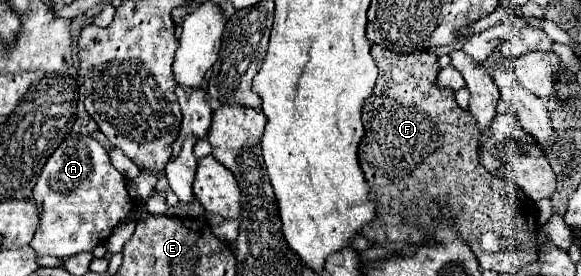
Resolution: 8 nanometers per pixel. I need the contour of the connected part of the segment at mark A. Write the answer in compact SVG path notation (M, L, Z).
M67 136L45 162L33 188L33 200L41 208L41 224L31 240L39 256L75 256L103 244L113 228L127 220L135 208L125 178L109 162L107 150L91 136Z

